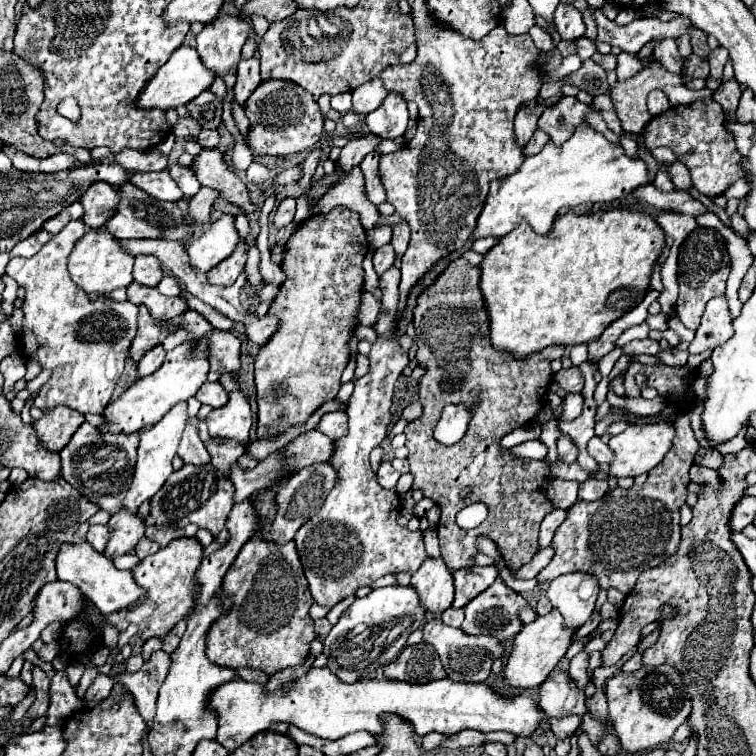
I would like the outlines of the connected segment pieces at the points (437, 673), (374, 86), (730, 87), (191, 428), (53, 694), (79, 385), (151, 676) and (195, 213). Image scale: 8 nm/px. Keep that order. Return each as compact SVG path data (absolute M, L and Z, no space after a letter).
M421 642L403 648L399 658L385 666L385 678L411 684L425 684L447 678L447 672L443 670L437 652L429 644Z
M373 78L353 90L353 108L351 110L359 116L367 116L383 102L385 96L387 96L387 90L383 88L381 80Z
M735 78L729 82L723 82L723 86L715 90L715 100L723 106L723 110L729 110L731 114L735 114L739 98L741 98L741 88Z
M189 420L177 454L183 458L185 464L209 464L211 462L211 456L197 434L197 422L195 420Z
M59 670L51 678L49 686L49 710L47 710L47 724L61 724L65 718L69 718L75 710L81 708L81 700L75 696L73 686L69 684L67 672Z
M71 220L33 258L11 258L5 270L7 276L27 290L23 298L23 330L17 336L23 346L23 356L37 360L43 370L51 370L49 382L43 384L33 402L43 412L63 404L81 414L101 414L105 404L111 402L113 388L123 372L125 356L137 330L135 304L103 298L91 302L69 278L65 264L83 234L85 224Z
M159 650L159 652L153 652L153 656L135 674L125 672L125 674L117 676L117 680L133 694L135 706L137 706L139 714L143 716L143 720L147 722L147 730L153 724L157 692L159 692L161 680L165 680L165 676L167 676L169 664L171 664L169 654Z
M201 186L199 192L189 198L187 216L195 224L211 224L211 208L213 208L213 202L217 200L217 196L219 196L217 190Z

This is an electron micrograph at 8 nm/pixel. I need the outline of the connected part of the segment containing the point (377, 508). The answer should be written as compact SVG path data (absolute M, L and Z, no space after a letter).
M377 340L371 344L369 360L369 374L355 380L355 390L349 398L349 432L335 442L337 450L329 460L339 472L339 484L329 492L319 514L305 522L295 534L311 596L317 604L327 608L333 608L349 596L357 596L359 588L373 586L375 580L385 574L413 574L427 560L421 532L409 532L397 524L397 510L401 508L397 492L381 488L369 466L369 452L387 436L393 384L409 364L409 358L397 340Z

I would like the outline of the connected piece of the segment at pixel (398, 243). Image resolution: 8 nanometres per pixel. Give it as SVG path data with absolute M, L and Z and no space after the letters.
M401 222L401 224L397 224L397 226L393 228L391 244L393 244L393 248L395 248L395 256L401 258L401 256L405 254L407 246L409 246L409 226L407 226L405 222Z

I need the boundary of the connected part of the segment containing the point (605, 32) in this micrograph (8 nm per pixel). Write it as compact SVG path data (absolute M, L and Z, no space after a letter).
M601 10L591 12L597 24L597 40L607 42L609 46L619 46L625 52L637 54L639 48L653 38L675 38L687 34L691 24L679 16L677 20L663 22L657 18L637 18L627 26L617 26Z

